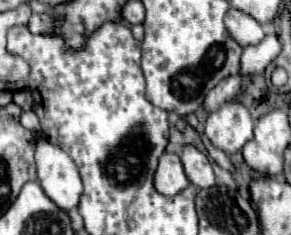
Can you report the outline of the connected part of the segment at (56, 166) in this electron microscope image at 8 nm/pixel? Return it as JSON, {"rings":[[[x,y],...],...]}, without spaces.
{"rings":[[[40,139],[36,145],[36,167],[44,193],[60,205],[60,209],[70,211],[78,207],[84,185],[76,163],[58,145]]]}

